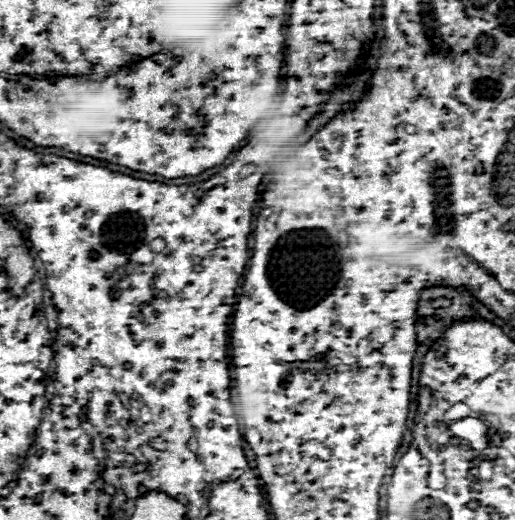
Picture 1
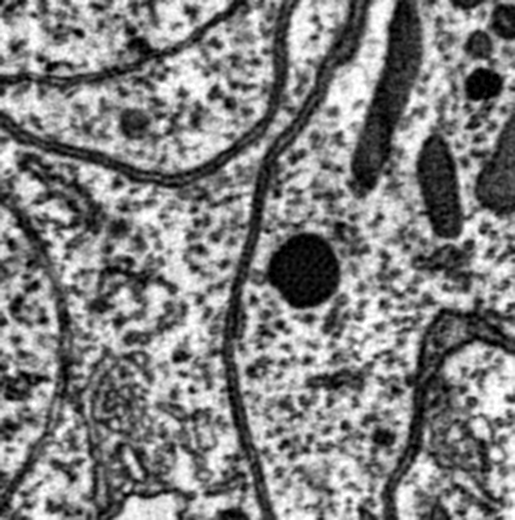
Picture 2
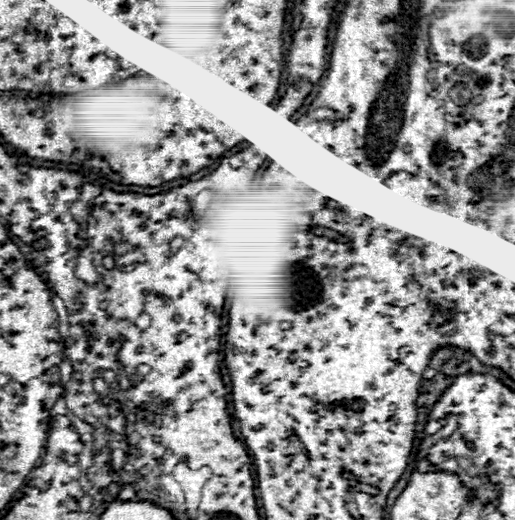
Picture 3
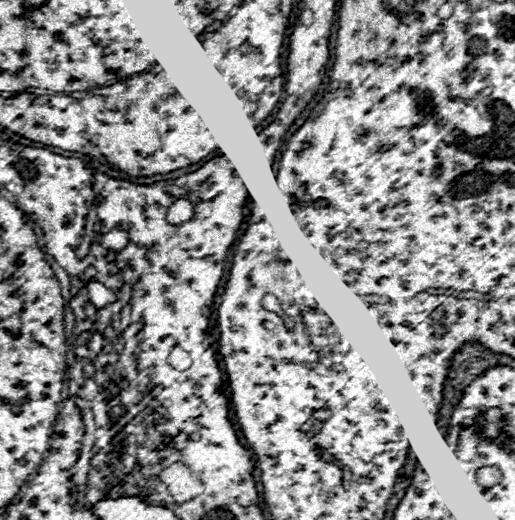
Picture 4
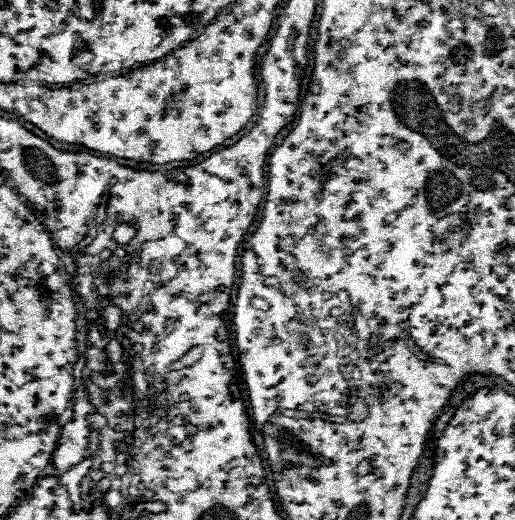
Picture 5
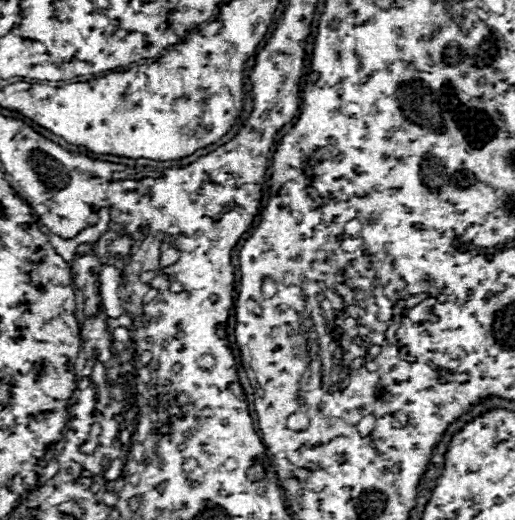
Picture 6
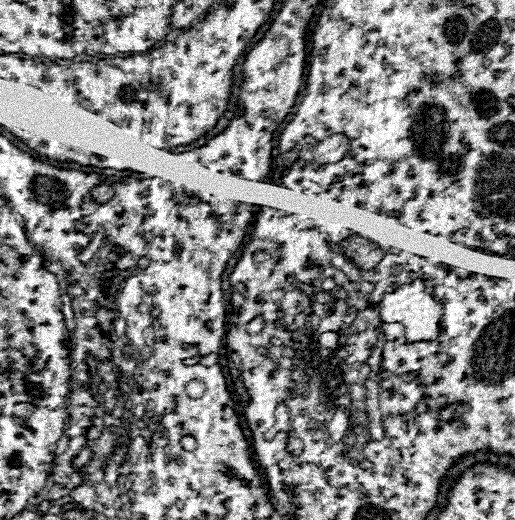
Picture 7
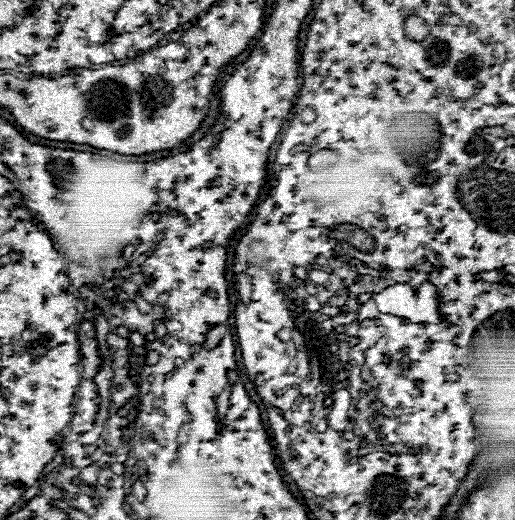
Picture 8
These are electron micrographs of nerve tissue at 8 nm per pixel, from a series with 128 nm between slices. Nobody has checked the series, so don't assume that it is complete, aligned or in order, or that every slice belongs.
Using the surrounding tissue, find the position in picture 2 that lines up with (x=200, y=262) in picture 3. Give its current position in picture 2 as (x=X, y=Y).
(x=208, y=249)

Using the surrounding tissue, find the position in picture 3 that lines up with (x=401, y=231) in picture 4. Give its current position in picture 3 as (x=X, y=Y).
(x=383, y=250)

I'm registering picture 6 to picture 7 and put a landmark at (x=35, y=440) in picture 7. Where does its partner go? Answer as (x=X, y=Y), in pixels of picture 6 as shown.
(x=41, y=424)

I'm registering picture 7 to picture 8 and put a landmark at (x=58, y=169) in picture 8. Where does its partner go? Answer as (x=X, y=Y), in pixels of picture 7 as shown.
(x=52, y=186)

